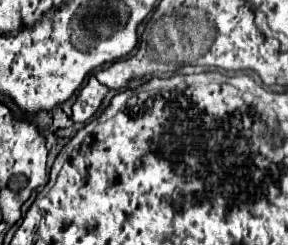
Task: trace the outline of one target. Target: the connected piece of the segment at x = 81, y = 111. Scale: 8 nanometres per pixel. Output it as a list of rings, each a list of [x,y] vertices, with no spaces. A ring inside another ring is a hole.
[[[90,76],[86,86],[80,90],[74,106],[72,106],[72,112],[74,112],[74,122],[86,122],[92,118],[92,114],[98,110],[102,98],[106,96],[108,88],[104,84],[100,84],[96,80],[96,76]]]

